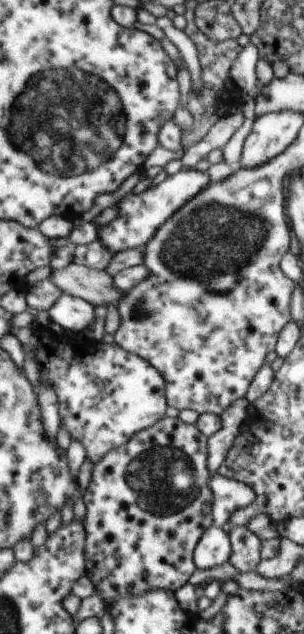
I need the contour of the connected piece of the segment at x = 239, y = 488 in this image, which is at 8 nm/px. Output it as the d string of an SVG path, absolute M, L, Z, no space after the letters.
M220 473L212 474L210 487L215 493L214 525L218 527L226 525L236 511L255 502L255 491L250 486Z

